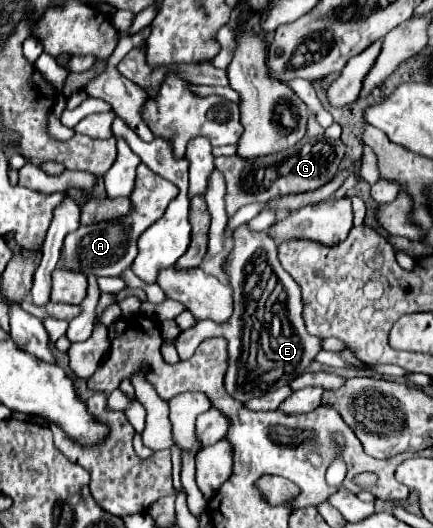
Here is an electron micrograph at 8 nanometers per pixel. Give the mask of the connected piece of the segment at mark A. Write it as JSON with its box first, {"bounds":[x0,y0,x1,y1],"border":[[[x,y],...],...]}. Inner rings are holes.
{"bounds":[61,165,177,277],"border":[[[147,165],[137,167],[135,189],[131,193],[131,213],[125,217],[101,221],[95,225],[81,225],[77,231],[69,233],[63,241],[61,249],[61,267],[67,271],[91,273],[95,277],[117,277],[125,269],[131,267],[133,259],[137,257],[137,239],[139,235],[149,229],[167,209],[169,201],[177,195],[177,187],[161,177],[157,177]]]}

